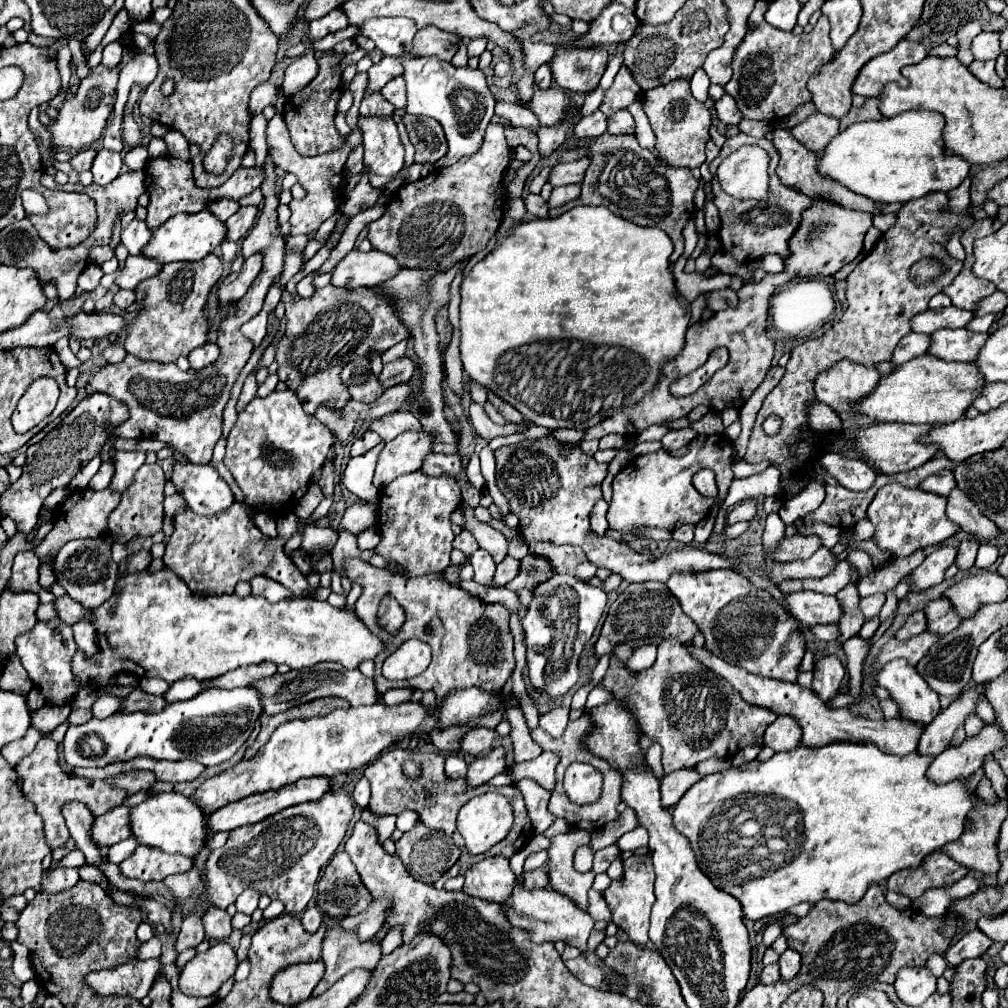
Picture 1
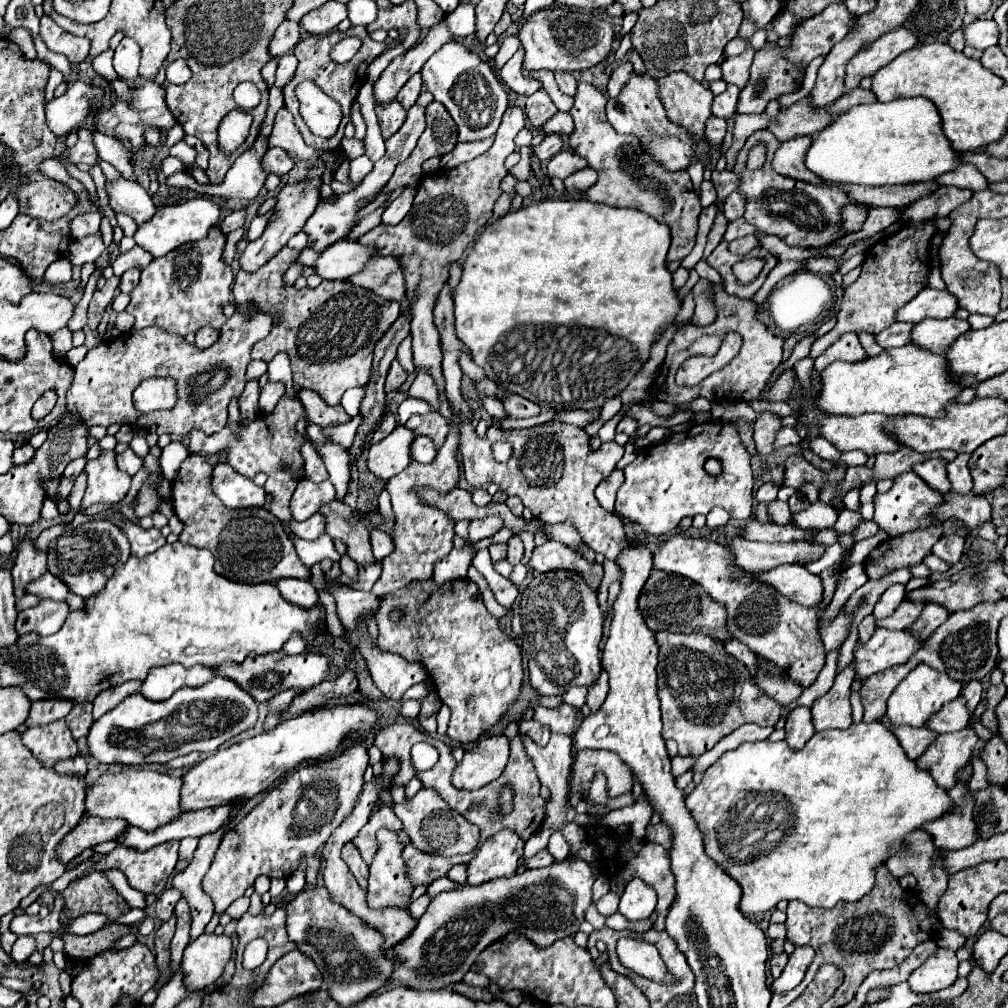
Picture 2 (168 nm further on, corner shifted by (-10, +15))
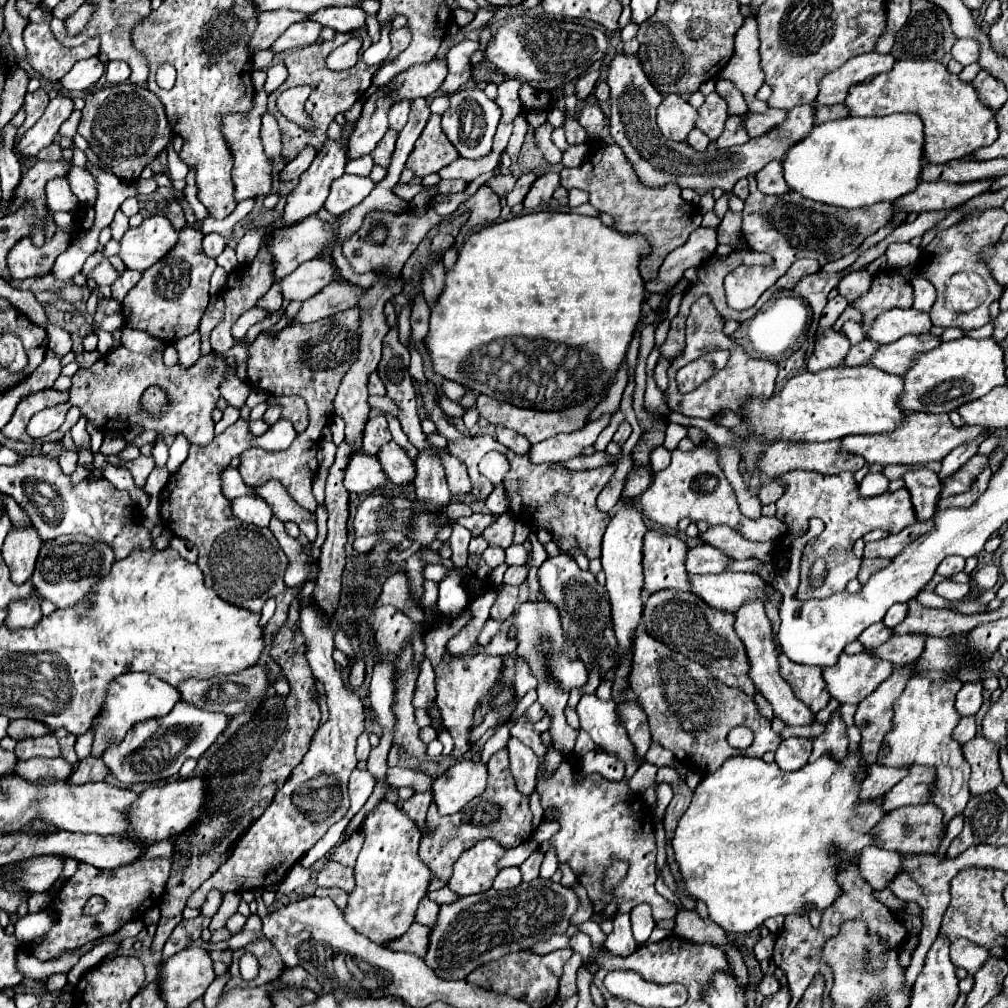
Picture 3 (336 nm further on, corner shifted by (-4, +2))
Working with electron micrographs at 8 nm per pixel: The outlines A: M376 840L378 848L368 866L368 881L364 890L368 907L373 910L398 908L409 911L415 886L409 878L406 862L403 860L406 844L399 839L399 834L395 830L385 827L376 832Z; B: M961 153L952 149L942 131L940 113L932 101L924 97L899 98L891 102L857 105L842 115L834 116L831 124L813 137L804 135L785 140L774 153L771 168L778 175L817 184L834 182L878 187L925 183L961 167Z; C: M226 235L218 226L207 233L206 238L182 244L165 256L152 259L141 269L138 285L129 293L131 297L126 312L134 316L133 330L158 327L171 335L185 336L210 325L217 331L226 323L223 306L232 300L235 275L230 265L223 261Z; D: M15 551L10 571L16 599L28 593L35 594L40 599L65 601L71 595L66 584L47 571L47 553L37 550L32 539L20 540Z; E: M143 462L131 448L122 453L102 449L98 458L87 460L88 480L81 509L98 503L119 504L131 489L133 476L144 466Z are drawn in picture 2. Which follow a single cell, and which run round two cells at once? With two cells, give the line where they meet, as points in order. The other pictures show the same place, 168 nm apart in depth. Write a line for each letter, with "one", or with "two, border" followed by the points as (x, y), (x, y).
A: one
B: two, border (813, 137), (805, 151), (803, 163), (820, 181)
C: one
D: two, border (46, 571), (25, 586), (26, 592)
E: two, border (117, 452), (115, 455), (116, 465), (132, 477)

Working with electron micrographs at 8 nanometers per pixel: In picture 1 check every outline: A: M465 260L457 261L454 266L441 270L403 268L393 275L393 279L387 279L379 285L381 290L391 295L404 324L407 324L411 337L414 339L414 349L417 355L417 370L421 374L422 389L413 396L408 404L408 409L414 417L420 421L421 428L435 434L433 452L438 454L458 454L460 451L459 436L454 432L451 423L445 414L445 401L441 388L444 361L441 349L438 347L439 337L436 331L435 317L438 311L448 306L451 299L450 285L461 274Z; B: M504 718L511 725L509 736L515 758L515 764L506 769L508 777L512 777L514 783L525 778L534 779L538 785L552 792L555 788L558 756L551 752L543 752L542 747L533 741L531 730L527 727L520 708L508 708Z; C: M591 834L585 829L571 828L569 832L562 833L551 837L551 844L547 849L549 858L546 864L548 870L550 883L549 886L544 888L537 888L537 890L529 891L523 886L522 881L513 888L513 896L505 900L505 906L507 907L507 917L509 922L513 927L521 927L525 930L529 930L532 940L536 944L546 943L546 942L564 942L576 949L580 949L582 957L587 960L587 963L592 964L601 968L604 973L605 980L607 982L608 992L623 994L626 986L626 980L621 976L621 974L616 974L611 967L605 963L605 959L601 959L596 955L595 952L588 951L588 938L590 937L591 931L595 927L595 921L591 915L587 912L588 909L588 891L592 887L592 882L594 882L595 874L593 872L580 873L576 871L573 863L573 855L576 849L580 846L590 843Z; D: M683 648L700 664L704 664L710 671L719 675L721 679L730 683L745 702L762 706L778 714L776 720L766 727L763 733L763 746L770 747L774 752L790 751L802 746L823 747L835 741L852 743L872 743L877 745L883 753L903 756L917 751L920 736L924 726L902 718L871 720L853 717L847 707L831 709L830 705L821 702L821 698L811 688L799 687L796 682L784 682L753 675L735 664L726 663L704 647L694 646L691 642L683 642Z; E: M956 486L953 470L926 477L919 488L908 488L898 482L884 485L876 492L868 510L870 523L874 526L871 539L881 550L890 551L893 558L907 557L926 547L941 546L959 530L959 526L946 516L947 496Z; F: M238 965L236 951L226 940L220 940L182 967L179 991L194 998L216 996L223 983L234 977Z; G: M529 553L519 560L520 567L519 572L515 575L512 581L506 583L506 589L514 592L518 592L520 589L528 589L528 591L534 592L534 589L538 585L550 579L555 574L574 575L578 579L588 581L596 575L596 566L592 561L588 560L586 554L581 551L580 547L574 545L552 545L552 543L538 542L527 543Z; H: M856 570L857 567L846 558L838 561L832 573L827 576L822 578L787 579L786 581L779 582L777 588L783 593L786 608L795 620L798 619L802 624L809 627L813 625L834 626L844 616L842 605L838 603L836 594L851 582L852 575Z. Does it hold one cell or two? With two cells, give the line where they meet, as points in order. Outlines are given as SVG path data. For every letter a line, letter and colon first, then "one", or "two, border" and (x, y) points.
A: one
B: two, border (543, 752), (530, 760), (515, 762)
C: two, border (548, 887), (566, 895), (576, 905), (586, 911)
D: two, border (778, 714), (789, 714), (795, 720), (801, 729), (801, 743)
E: two, border (918, 488), (942, 494), (946, 497)
F: one
G: two, border (529, 553), (541, 555), (545, 558), (555, 573)
H: two, border (783, 594), (788, 591), (814, 590), (835, 596)

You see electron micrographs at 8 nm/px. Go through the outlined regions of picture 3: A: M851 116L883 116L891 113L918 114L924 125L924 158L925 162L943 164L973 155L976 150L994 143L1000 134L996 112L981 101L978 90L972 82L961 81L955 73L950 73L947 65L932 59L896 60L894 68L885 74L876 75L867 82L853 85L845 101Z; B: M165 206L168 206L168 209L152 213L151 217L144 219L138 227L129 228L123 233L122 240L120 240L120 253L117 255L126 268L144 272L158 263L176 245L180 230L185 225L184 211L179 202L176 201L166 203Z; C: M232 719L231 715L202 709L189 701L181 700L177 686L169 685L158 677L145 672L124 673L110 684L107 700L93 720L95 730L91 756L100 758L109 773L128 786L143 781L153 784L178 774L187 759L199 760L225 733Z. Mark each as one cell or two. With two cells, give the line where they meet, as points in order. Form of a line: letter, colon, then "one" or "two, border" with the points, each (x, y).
A: one
B: two, border (161, 211), (171, 224), (179, 230)
C: two, border (180, 700), (162, 716), (138, 721), (122, 738), (112, 739), (100, 753), (100, 757)

